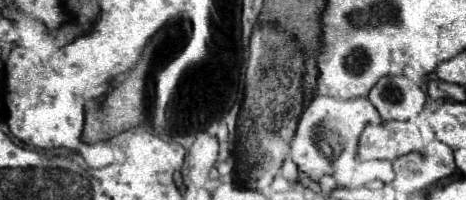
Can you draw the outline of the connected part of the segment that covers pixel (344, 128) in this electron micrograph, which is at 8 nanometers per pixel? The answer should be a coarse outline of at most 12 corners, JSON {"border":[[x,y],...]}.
{"border":[[316,95],[298,121],[290,159],[310,181],[380,123],[366,97]]}

